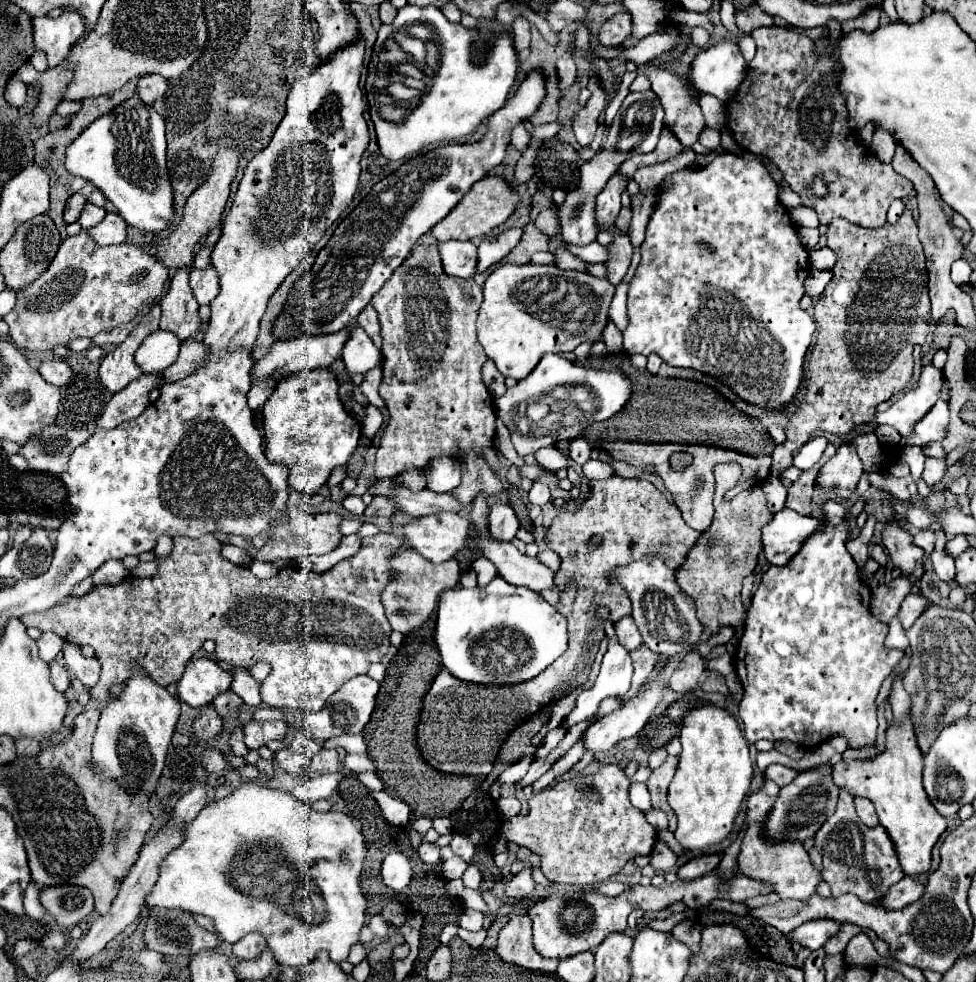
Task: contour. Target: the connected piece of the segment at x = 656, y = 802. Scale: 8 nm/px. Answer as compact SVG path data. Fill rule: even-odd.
M668 757L658 769L652 771L650 779L646 781L648 791L650 791L650 795L652 795L652 807L662 809L662 811L668 815L670 831L676 829L676 813L672 811L672 807L670 807L668 801L666 801L666 791L668 791L668 785L670 785L672 777L674 777L676 767L678 767L678 757Z

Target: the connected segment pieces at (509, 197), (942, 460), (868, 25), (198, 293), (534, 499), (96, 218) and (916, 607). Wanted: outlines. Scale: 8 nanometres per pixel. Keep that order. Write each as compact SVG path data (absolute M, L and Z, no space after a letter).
M486 175L480 181L476 181L476 185L472 185L472 189L448 213L448 217L444 217L444 221L434 225L430 235L436 243L444 243L444 241L450 241L450 239L468 241L468 239L474 239L474 237L482 237L486 233L490 233L494 227L502 225L514 213L516 203L518 203L518 197L514 195L510 185L502 177Z
M928 457L928 459L926 459L924 473L922 473L924 481L926 481L928 485L934 485L934 483L942 477L944 467L946 467L946 457Z
M876 7L876 9L870 9L868 13L862 13L860 17L852 19L852 21L844 21L842 23L842 33L854 31L854 29L874 31L880 25L880 15L882 15L882 7Z
M214 267L208 269L192 269L190 271L190 287L200 305L208 305L220 291L218 273Z
M536 481L536 483L532 485L530 493L528 493L528 499L530 499L530 503L534 503L534 505L544 505L546 501L550 501L550 489L548 489L548 485Z
M88 201L88 203L84 205L84 209L82 209L82 213L80 213L78 223L82 225L82 229L90 229L90 227L98 225L98 223L104 219L104 215L106 215L106 211L104 211L102 207L96 207L96 205L92 205L92 203Z
M910 593L902 605L900 605L900 611L898 611L898 619L902 623L902 629L910 629L912 623L922 615L922 611L928 607L928 599L916 595L916 593Z

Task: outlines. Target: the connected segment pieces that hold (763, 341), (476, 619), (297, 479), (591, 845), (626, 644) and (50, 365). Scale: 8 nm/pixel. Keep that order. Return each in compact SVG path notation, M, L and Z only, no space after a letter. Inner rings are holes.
M718 153L706 167L686 167L682 171L668 175L658 187L656 205L654 205L654 211L646 225L646 239L640 247L640 253L642 253L642 261L630 281L630 287L628 287L628 327L622 333L624 349L628 351L628 355L656 353L668 365L692 367L692 369L704 371L708 375L720 377L728 387L732 387L732 391L740 399L768 407L768 409L782 409L786 403L790 403L794 399L794 395L800 387L802 375L804 375L804 371L802 371L804 353L810 347L812 335L816 331L812 317L798 305L800 297L804 295L802 283L804 283L810 267L808 267L808 253L798 241L796 225L790 221L788 211L784 207L780 207L776 183L762 163L748 161L734 153Z
M496 575L486 587L474 587L474 589L456 587L442 593L436 613L434 641L442 665L456 679L472 683L488 683L488 685L492 683L510 685L510 683L528 681L538 673L542 673L550 663L554 663L566 651L568 635L566 635L566 619L538 592L510 585L500 575Z
M330 369L304 371L278 381L274 393L264 403L262 415L264 415L264 443L266 443L264 453L268 461L288 467L288 485L290 489L300 493L316 493L328 481L334 467L348 463L348 459L358 447L358 439L362 433L360 421L352 417L338 399L338 381Z
M602 765L594 775L558 781L556 785L536 793L528 801L528 815L510 817L502 825L502 835L514 845L524 845L540 855L542 873L556 883L598 885L616 875L626 861L638 855L650 855L656 843L656 829L646 821L646 815L628 801L628 777L618 765Z
M630 615L622 617L622 619L614 625L614 631L616 631L618 643L620 643L628 653L636 651L636 649L642 645L642 637L640 637L640 633L638 633L638 629L636 629L636 623L634 623L634 619L632 619Z
M44 359L38 367L38 373L52 385L68 385L72 379L72 369L64 359Z

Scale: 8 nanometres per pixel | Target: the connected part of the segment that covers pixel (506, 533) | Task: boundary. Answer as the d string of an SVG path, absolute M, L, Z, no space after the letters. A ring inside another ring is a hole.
M494 503L490 511L490 529L492 537L498 537L502 541L512 541L516 531L520 529L520 523L508 503Z

